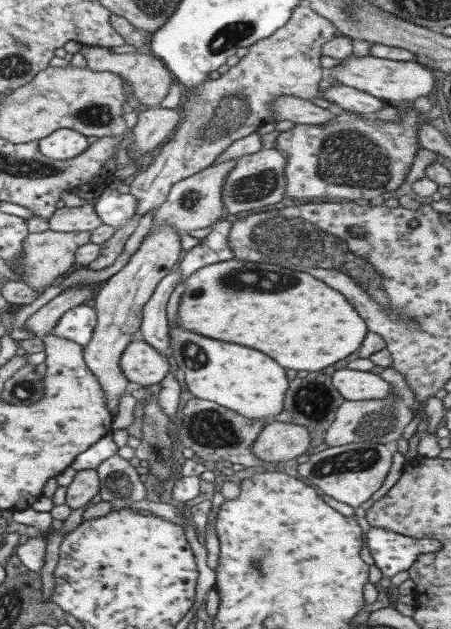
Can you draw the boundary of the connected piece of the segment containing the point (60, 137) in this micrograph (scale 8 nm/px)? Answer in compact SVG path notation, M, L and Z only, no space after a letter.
M64 128L37 142L42 155L53 160L67 160L81 154L90 145L86 138L80 132Z

